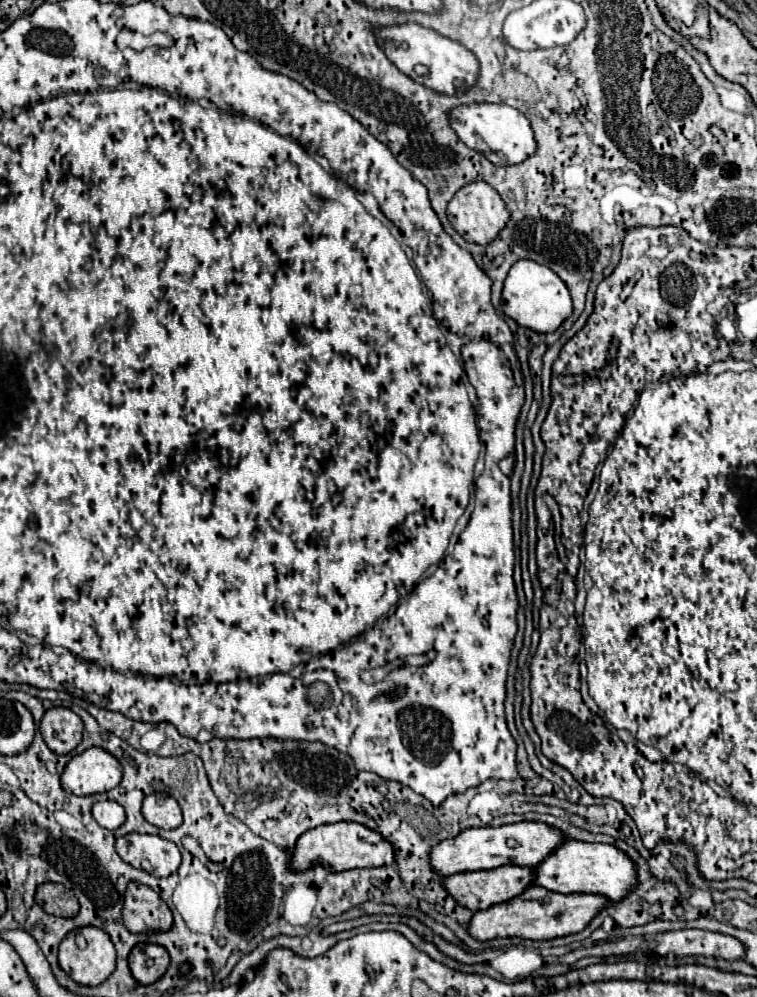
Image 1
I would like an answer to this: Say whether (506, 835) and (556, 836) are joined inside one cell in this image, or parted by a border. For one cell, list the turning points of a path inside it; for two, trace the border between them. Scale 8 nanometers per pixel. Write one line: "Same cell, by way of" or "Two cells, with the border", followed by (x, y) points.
Same cell, by way of (531, 835)

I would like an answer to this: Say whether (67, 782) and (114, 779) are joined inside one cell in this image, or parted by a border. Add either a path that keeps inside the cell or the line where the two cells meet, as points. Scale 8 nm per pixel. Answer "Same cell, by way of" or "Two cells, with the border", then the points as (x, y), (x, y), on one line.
Same cell, by way of (81, 770), (113, 781)

